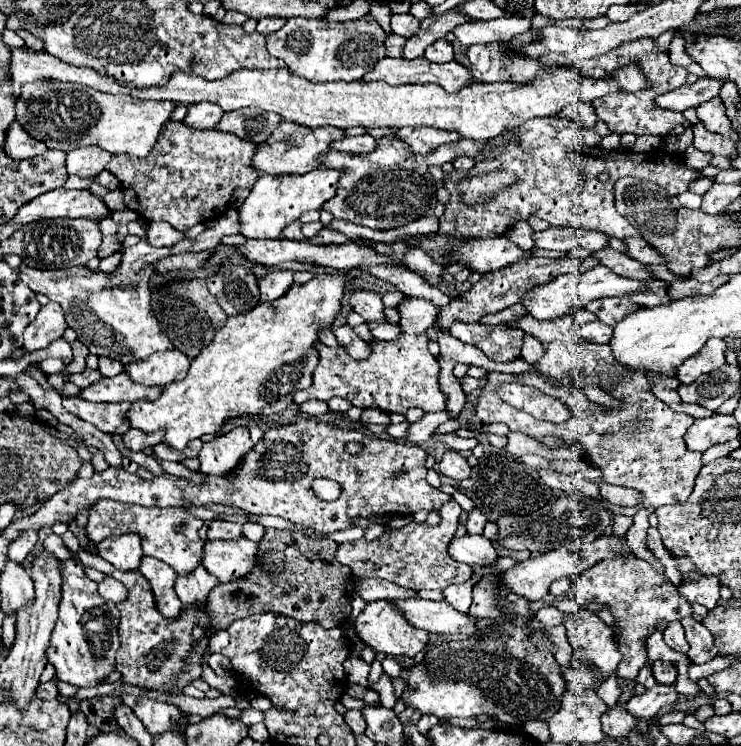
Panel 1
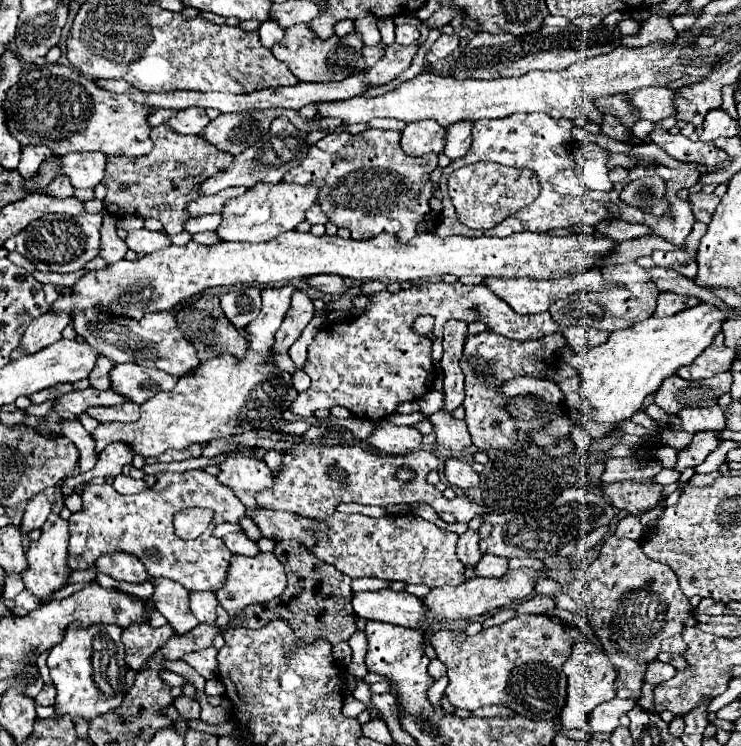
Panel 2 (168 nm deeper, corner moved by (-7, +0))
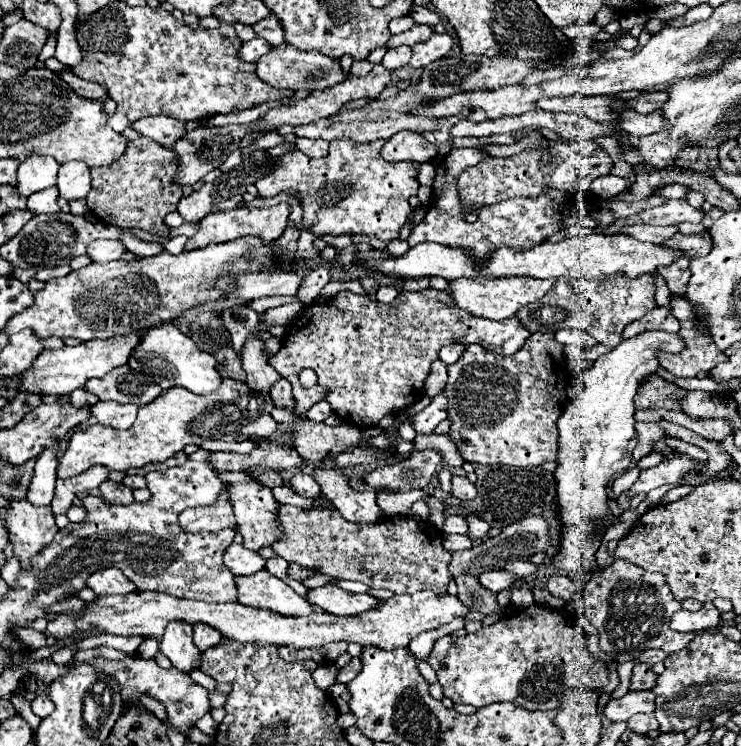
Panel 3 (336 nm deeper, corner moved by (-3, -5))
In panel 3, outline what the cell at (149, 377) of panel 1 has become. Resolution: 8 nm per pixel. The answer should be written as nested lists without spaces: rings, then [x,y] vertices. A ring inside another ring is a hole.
[[[123,365],[119,369],[113,369],[105,377],[91,379],[85,385],[85,391],[99,397],[99,401],[117,401],[117,403],[133,403],[133,405],[147,405],[153,401],[163,389],[157,383],[139,383],[137,385],[137,373],[129,369],[129,365]]]

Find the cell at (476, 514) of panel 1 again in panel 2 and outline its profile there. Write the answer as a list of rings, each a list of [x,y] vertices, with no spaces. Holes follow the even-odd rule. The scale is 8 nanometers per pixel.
[[[467,530],[465,534],[461,534],[459,542],[457,542],[457,556],[465,566],[475,566],[481,558],[479,554],[479,532],[477,530]]]

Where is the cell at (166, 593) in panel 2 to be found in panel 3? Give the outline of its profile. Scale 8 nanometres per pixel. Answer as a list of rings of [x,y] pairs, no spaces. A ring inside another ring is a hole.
[[[181,621],[167,625],[167,631],[161,639],[161,653],[167,655],[175,669],[181,673],[191,673],[201,665],[201,651],[193,643],[193,627]]]

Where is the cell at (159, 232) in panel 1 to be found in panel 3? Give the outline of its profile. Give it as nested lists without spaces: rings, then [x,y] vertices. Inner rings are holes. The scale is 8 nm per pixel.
[[[97,239],[97,241],[91,241],[91,245],[87,247],[87,257],[95,263],[109,263],[109,261],[121,259],[125,251],[127,249],[119,241]]]

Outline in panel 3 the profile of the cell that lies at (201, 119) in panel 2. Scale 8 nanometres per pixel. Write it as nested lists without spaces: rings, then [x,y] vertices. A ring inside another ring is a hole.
[[[167,115],[137,119],[131,123],[131,129],[135,129],[137,133],[141,133],[145,137],[151,137],[153,141],[157,141],[163,147],[173,147],[175,141],[185,135],[185,123],[175,121]]]

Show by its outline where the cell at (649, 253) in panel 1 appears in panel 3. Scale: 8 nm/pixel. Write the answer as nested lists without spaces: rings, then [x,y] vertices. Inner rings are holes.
[[[681,257],[679,261],[675,261],[673,265],[669,267],[663,267],[663,269],[657,269],[657,273],[665,279],[669,291],[675,295],[675,297],[685,297],[685,291],[687,291],[687,283],[689,283],[689,259],[687,257]]]

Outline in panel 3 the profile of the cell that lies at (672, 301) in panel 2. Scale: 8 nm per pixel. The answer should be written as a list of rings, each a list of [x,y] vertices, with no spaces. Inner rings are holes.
[[[655,307],[651,313],[641,317],[639,321],[627,325],[627,329],[623,329],[623,339],[631,339],[643,331],[655,331],[655,329],[667,331],[667,333],[679,331],[679,321],[671,315],[669,307]]]

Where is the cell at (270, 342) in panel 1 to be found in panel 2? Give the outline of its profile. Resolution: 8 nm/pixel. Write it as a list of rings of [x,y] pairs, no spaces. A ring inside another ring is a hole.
[[[247,348],[243,360],[219,354],[199,364],[195,372],[179,378],[171,392],[159,392],[159,396],[147,400],[141,406],[141,418],[135,424],[105,422],[99,424],[91,436],[95,438],[97,454],[107,444],[123,440],[135,450],[135,454],[145,458],[159,456],[171,448],[183,450],[195,442],[203,444],[213,438],[227,438],[233,434],[275,426],[275,418],[279,418],[281,412],[291,406],[297,394],[299,392],[291,386],[291,376],[287,372],[279,372],[273,348],[263,356]]]

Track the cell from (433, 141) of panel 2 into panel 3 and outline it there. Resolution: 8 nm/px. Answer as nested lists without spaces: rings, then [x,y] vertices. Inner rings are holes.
[[[399,131],[391,139],[387,139],[381,149],[381,157],[389,163],[395,161],[425,163],[433,161],[435,155],[437,155],[435,147],[421,133],[411,133],[411,131]]]

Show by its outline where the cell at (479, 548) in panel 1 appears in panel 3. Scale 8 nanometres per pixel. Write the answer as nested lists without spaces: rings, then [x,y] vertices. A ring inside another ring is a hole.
[[[503,569],[485,571],[485,573],[479,575],[479,583],[481,583],[485,589],[493,591],[493,593],[503,591],[503,589],[507,589],[509,585],[513,585],[513,583],[517,583],[517,581],[519,581],[519,579],[517,579],[513,573],[503,571]]]

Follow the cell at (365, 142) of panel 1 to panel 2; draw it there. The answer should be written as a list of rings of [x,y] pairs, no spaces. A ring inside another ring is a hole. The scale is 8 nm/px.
[[[333,132],[333,134],[325,136],[323,140],[319,140],[315,146],[321,148],[321,150],[327,150],[327,152],[337,152],[347,144],[351,144],[351,134],[349,132]]]

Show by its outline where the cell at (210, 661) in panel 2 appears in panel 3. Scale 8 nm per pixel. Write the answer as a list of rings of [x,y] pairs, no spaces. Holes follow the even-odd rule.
[[[261,569],[261,573],[251,577],[235,577],[235,583],[239,589],[239,603],[243,605],[271,609],[291,617],[307,617],[313,613],[313,607],[305,597],[297,595],[285,581],[273,577],[267,569]]]

